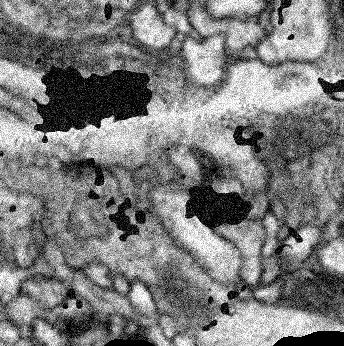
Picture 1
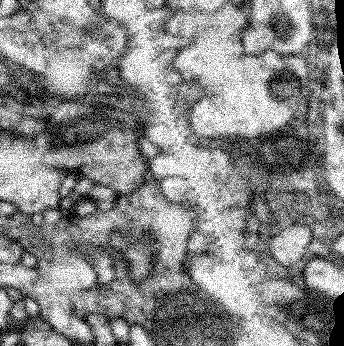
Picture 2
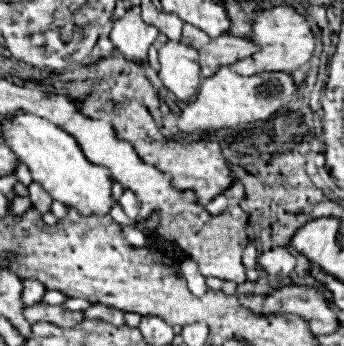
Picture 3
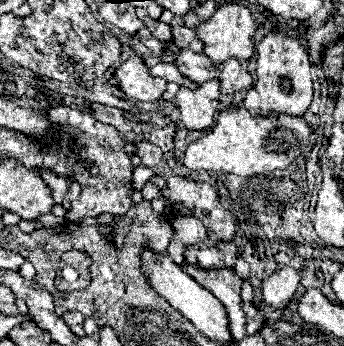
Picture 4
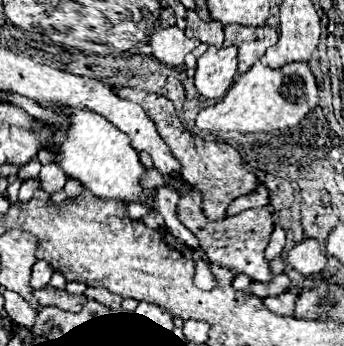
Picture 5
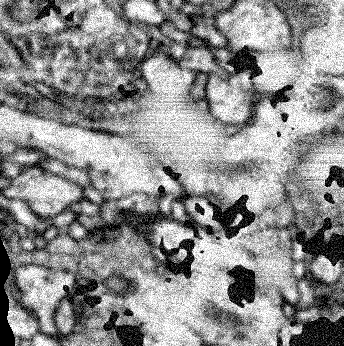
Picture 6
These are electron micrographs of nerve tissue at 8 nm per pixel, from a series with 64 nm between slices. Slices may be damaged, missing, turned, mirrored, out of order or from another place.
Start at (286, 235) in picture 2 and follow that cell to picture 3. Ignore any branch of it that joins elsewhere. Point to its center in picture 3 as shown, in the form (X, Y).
(277, 262)

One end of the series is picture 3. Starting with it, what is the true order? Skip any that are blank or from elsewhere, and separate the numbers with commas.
3, 5, 6, 1, 4, 2

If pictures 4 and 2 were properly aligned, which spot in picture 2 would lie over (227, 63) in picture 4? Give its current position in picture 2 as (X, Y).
(220, 13)

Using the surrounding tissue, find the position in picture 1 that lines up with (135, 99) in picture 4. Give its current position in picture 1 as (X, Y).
(149, 46)

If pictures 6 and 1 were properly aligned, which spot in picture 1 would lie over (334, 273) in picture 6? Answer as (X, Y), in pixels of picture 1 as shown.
(302, 253)

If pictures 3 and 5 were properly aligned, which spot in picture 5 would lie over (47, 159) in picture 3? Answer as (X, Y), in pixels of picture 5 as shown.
(65, 139)

